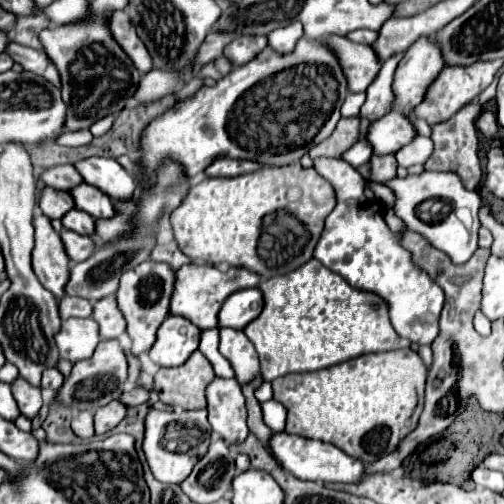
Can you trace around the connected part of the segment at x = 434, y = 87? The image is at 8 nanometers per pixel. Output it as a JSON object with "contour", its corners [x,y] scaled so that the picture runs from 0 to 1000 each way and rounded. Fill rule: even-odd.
{"contour":[[[944,121],[937,129],[885,129],[869,145],[869,153],[853,165],[853,173],[845,177],[841,200],[821,212],[817,228],[849,240],[853,248],[893,236],[917,208],[940,200],[976,165],[976,157],[992,133],[996,133],[996,121]]]}

